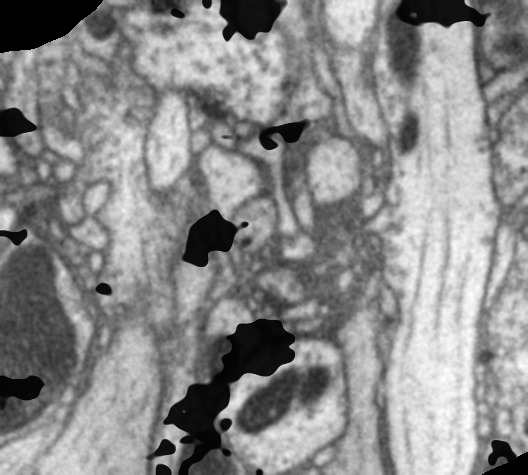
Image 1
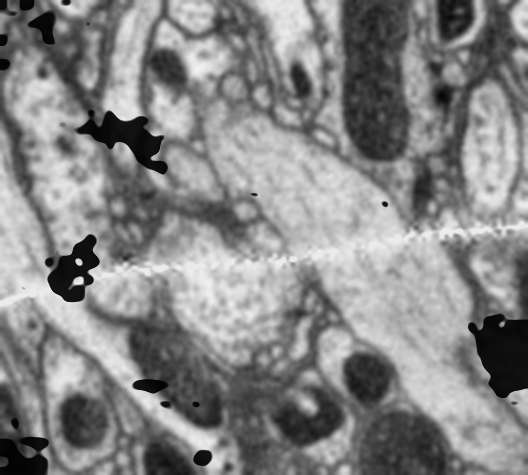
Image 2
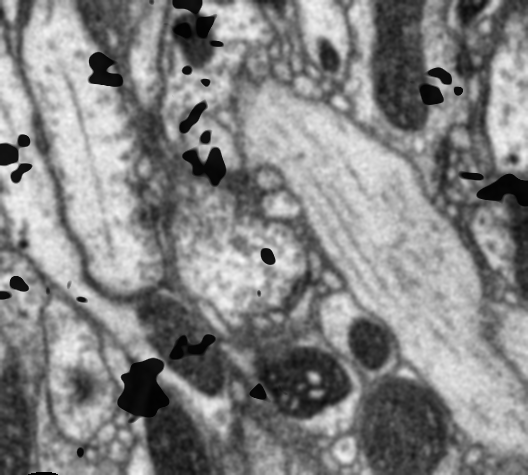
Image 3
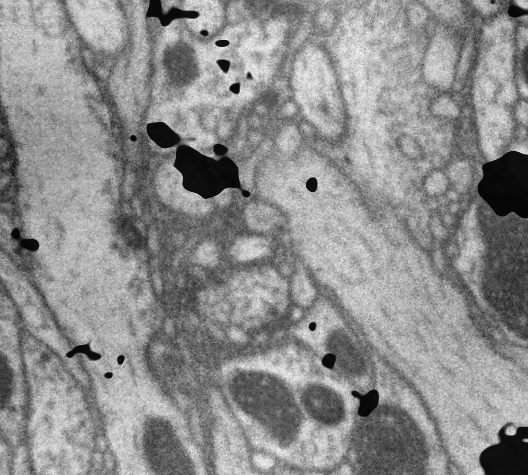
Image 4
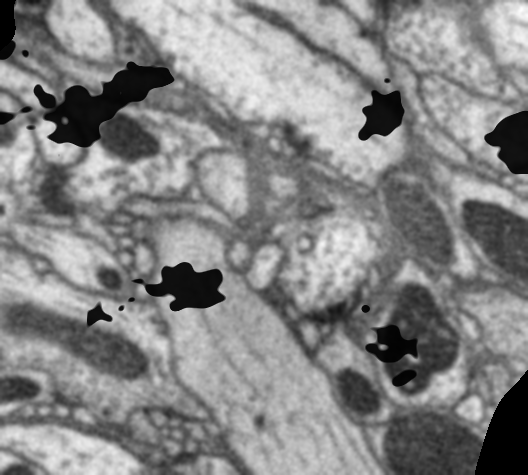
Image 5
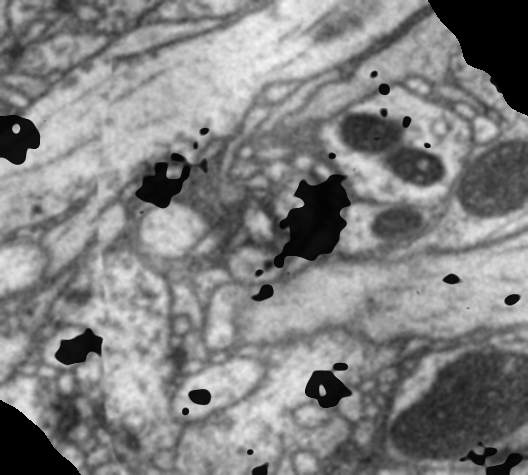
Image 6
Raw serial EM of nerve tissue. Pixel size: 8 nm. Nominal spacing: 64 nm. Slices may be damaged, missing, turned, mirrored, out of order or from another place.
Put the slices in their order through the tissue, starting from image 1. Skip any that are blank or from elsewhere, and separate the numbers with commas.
1, 6, 4, 5, 3, 2

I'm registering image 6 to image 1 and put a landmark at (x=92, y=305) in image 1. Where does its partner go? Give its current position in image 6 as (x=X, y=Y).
(x=408, y=364)

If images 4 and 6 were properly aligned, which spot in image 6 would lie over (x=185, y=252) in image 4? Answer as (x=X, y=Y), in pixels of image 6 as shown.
(x=216, y=186)

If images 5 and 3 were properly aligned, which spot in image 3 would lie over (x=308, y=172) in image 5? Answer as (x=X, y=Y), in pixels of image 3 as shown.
(x=171, y=222)

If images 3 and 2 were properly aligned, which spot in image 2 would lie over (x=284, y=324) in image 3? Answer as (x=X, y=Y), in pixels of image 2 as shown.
(x=280, y=355)

